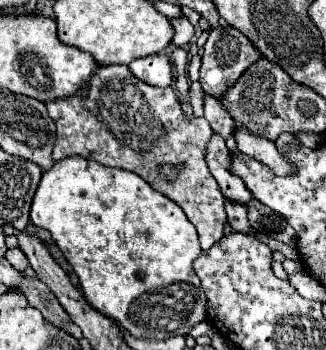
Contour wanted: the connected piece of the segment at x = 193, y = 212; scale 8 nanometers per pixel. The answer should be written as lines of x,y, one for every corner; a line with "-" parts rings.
101,66
91,74
89,88
79,88
73,96
45,102
57,126
53,160
83,156
103,166
135,172
155,190
177,202
197,228
201,248
211,248
227,222
225,198
205,164
205,148
211,126
205,118
185,120
177,92
167,86
149,86
133,76
129,66

